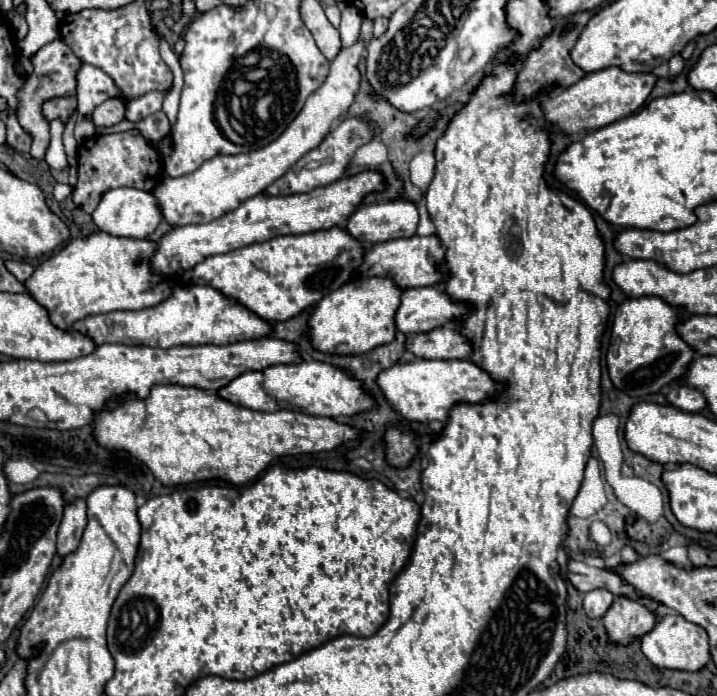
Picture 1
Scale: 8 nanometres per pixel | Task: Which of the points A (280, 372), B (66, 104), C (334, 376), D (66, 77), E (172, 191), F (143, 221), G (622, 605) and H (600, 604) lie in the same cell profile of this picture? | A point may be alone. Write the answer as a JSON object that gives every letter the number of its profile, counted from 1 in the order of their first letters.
{"A":1,"B":2,"C":1,"D":3,"E":4,"F":5,"G":6,"H":7}

